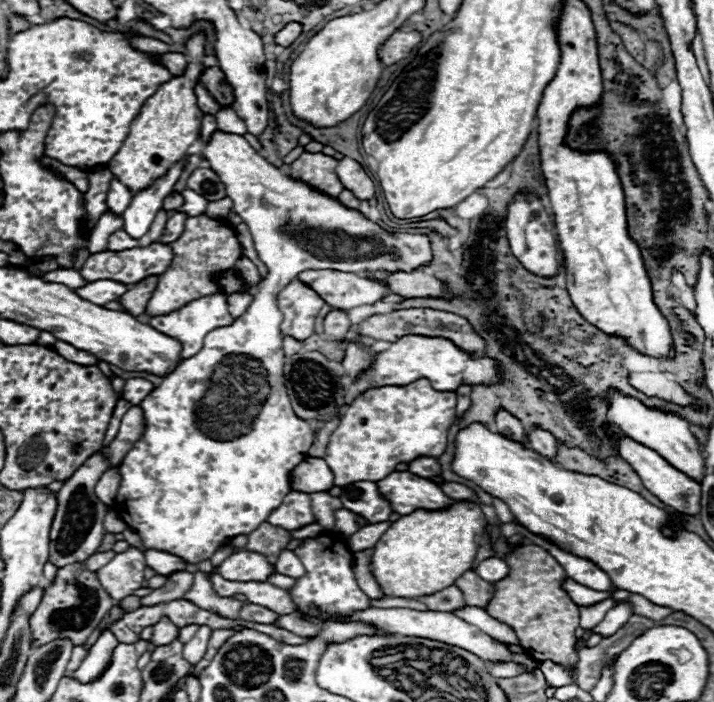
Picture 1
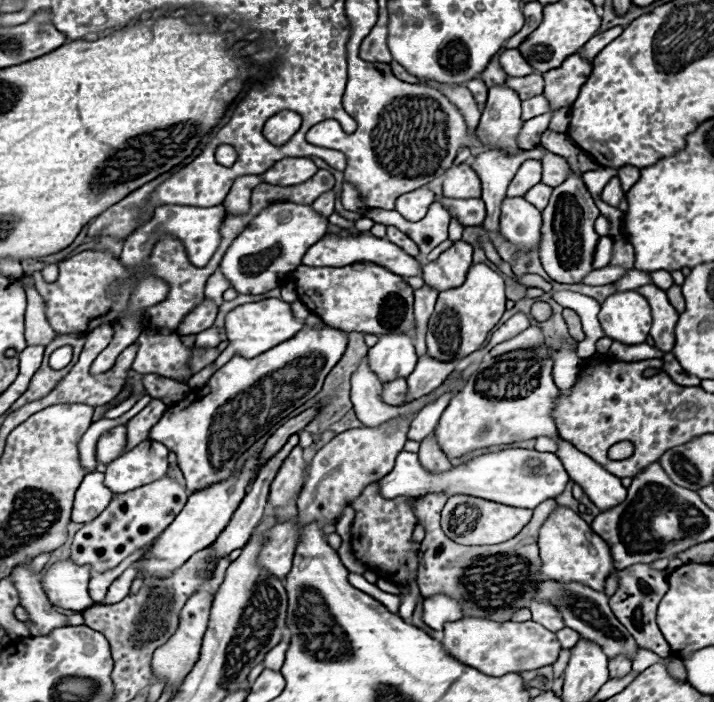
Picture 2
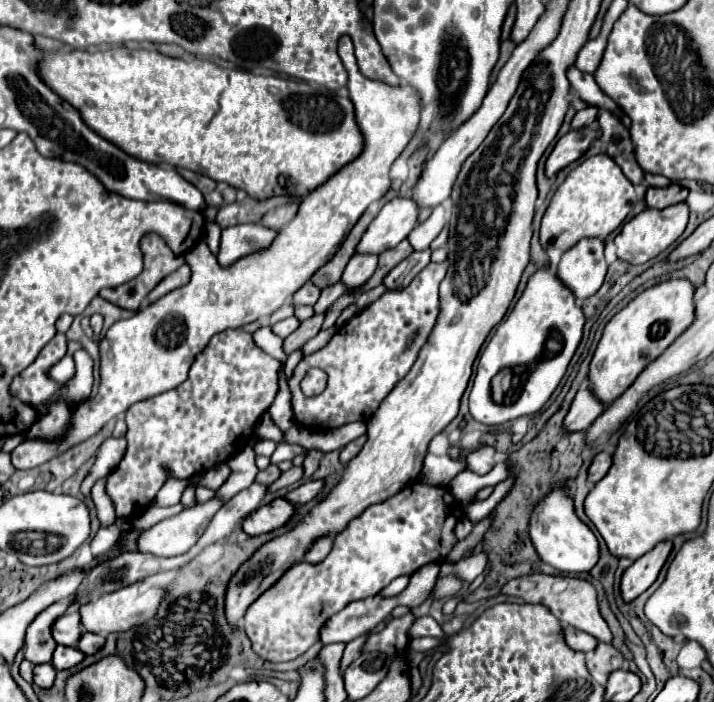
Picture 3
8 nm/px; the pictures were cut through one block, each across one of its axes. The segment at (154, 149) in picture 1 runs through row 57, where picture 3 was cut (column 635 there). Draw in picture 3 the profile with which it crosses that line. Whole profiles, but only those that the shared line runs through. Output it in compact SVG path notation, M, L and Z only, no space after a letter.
M608 154L586 158L558 186L546 208L540 228L542 248L556 248L560 252L566 252L582 238L606 238L630 214L632 200L638 200L634 184L622 174L620 166Z

